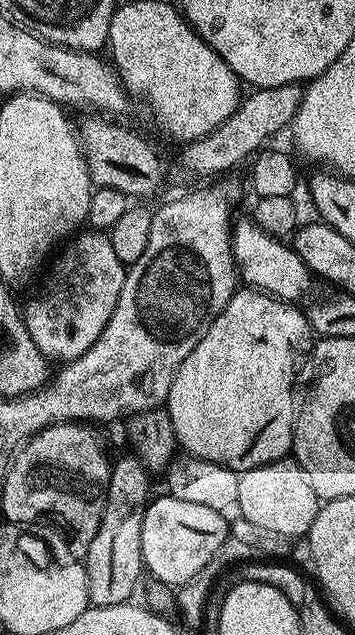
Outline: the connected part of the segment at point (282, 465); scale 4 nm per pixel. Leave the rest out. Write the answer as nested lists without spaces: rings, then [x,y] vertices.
[[[295,459],[271,461],[269,465],[245,469],[238,479],[235,508],[239,516],[250,519],[258,527],[278,531],[293,539],[303,538],[310,531],[322,502],[310,483],[310,475]]]

